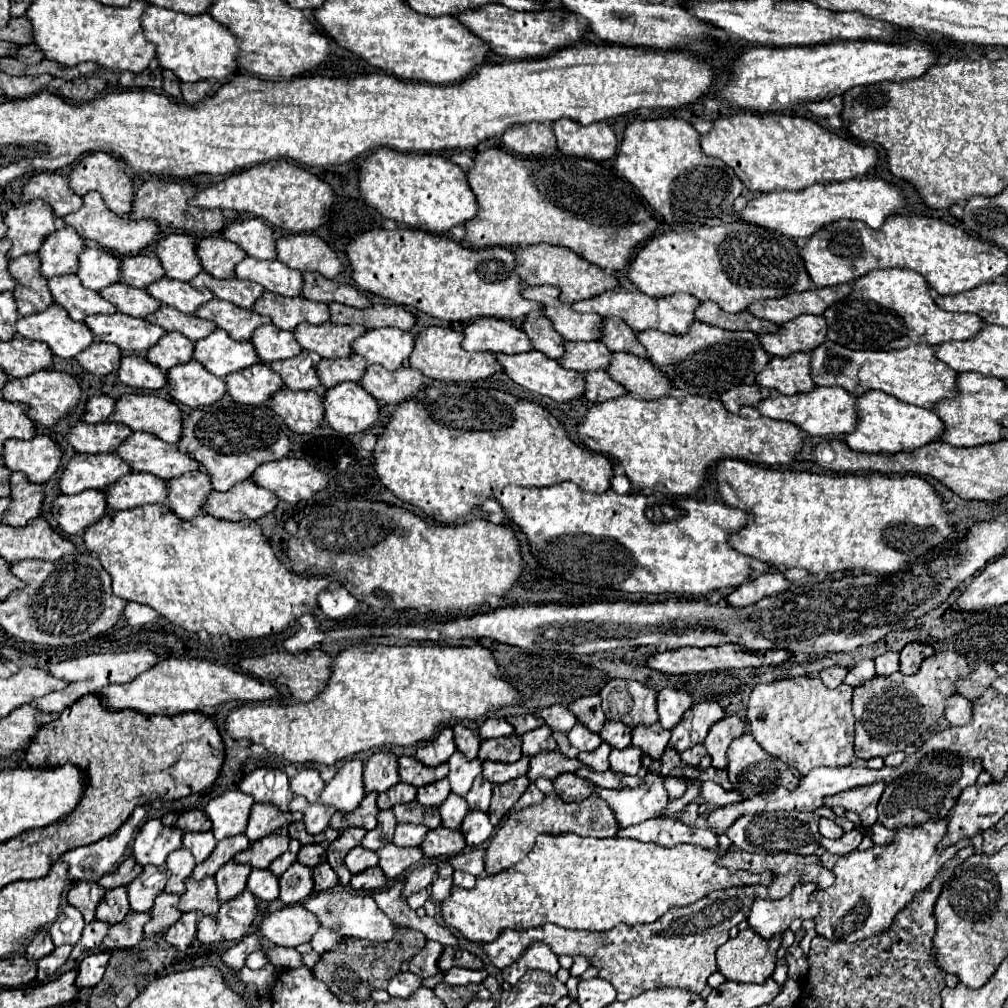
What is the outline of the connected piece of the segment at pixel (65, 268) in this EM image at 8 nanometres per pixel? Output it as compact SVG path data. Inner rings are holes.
M71 225L57 229L45 239L45 243L39 249L41 273L47 279L55 275L77 273L79 255L85 247L85 239Z

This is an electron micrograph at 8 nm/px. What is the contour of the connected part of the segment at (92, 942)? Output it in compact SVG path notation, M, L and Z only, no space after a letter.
M95 919L95 921L91 921L89 925L85 925L81 943L83 943L85 949L89 949L89 951L97 951L97 949L101 949L101 943L103 943L107 931L109 931L109 925L105 925L105 923L101 923L101 921Z

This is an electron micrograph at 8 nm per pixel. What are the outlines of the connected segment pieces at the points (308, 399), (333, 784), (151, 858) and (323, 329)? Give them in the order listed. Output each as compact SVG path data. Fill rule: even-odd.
M283 387L273 395L269 407L295 433L313 433L325 419L325 405L317 391L291 391Z
M359 759L347 761L339 773L325 785L319 801L335 807L339 813L351 813L363 801L363 763Z
M149 819L139 835L135 837L133 857L139 865L155 865L163 867L167 855L181 849L183 831L177 827L165 827L159 819Z
M301 323L295 329L295 337L299 345L307 351L315 351L325 359L335 357L351 357L353 355L353 341L367 333L365 325L309 325Z

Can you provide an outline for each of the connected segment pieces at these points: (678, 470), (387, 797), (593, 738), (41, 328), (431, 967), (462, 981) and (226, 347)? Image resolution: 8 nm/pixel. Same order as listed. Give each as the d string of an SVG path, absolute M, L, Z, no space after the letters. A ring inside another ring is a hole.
M623 395L599 403L579 425L579 439L589 449L619 459L635 487L673 497L699 491L715 461L743 459L763 465L789 465L803 447L803 431L793 423L763 417L749 405L743 415L731 415L720 400L703 403L698 395L657 401Z
M397 783L397 785L393 785L393 789L379 795L377 807L381 811L385 811L385 809L391 809L393 805L399 805L399 803L411 803L415 799L415 795L417 795L417 789L413 785Z
M577 723L571 731L569 731L569 741L573 747L577 747L579 751L593 751L597 749L597 745L601 745L599 735L595 735L593 731L585 729L581 723Z
M51 305L41 313L21 317L17 321L17 333L21 337L47 343L51 353L63 359L79 355L95 339L89 327L73 321L61 305Z
M429 941L409 963L409 971L413 971L415 975L427 979L431 975L437 975L439 969L437 969L437 961L439 961L439 955L443 951L443 945L441 943L435 943L435 941Z
M449 969L445 971L445 977L443 981L449 983L449 985L471 985L471 983L483 983L485 977L489 973L485 969L481 971L473 971L473 969Z
M217 329L209 337L197 341L193 359L217 377L227 377L229 373L261 363L255 347L249 345L249 341L235 341L223 329Z

